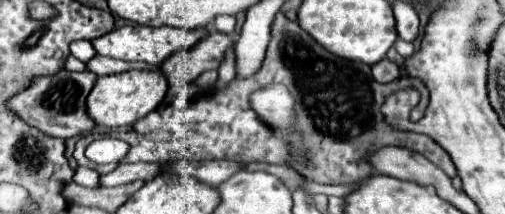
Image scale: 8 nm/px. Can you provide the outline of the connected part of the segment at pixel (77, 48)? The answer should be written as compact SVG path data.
M74 41L74 43L70 45L70 51L72 51L72 55L74 55L76 59L80 59L82 63L88 63L88 61L96 55L96 49L92 47L90 41Z

